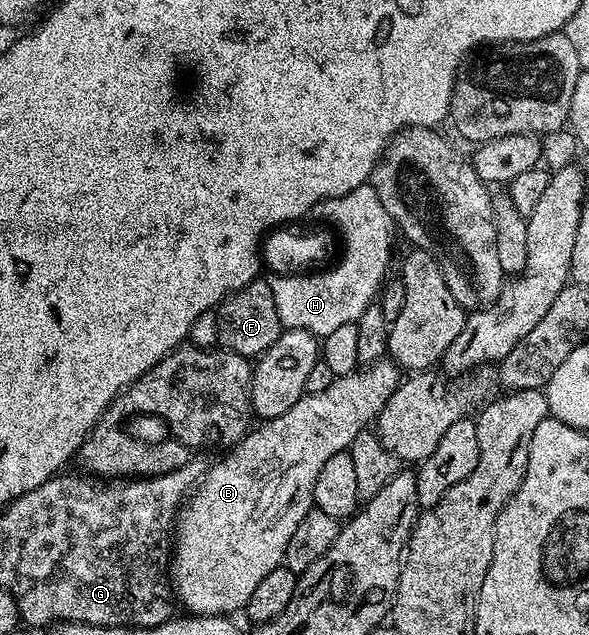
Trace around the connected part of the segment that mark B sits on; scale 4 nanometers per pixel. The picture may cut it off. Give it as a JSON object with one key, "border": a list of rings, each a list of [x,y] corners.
{"border":[[[380,360],[372,362],[366,367],[367,370],[356,372],[353,374],[344,374],[337,376],[333,380],[333,384],[329,384],[329,388],[325,388],[325,392],[313,392],[312,394],[304,394],[302,398],[297,400],[297,404],[293,404],[293,408],[289,408],[289,412],[285,412],[281,416],[270,419],[266,424],[256,425],[248,430],[246,436],[235,443],[226,451],[227,454],[215,467],[208,469],[204,473],[200,483],[195,487],[193,493],[188,497],[185,505],[180,509],[177,515],[177,521],[173,531],[173,561],[170,563],[169,570],[173,575],[173,590],[177,595],[178,601],[189,609],[195,616],[231,616],[234,610],[242,611],[247,605],[247,601],[253,592],[256,591],[257,584],[261,580],[265,580],[265,576],[274,569],[283,566],[283,557],[285,556],[285,548],[289,544],[289,536],[293,536],[293,532],[297,529],[297,524],[301,524],[301,520],[305,520],[305,516],[313,508],[315,497],[313,496],[313,488],[317,484],[317,475],[321,473],[321,467],[324,466],[325,460],[329,460],[329,456],[337,456],[337,452],[347,450],[353,444],[353,440],[358,434],[364,433],[368,429],[367,426],[378,419],[381,408],[385,408],[385,404],[389,400],[389,396],[393,396],[393,392],[399,387],[401,381],[400,367],[396,366],[390,360]]]}

